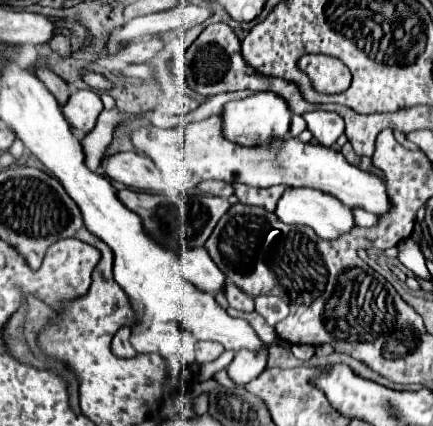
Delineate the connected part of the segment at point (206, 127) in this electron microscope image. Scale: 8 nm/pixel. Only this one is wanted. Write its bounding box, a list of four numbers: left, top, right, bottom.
[131,116,391,216]

